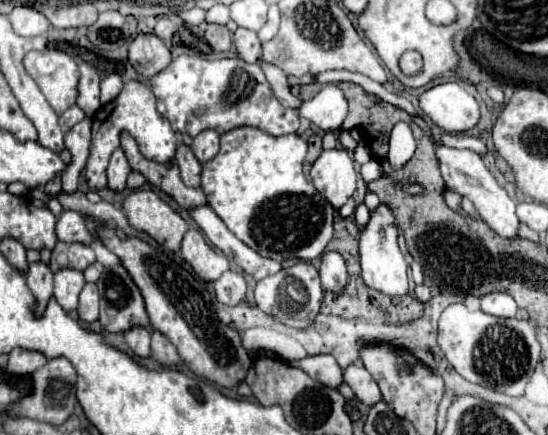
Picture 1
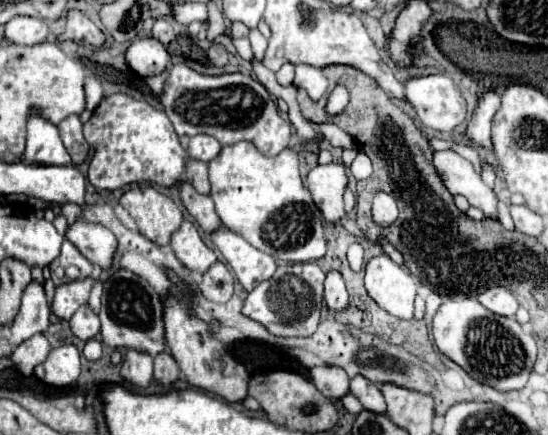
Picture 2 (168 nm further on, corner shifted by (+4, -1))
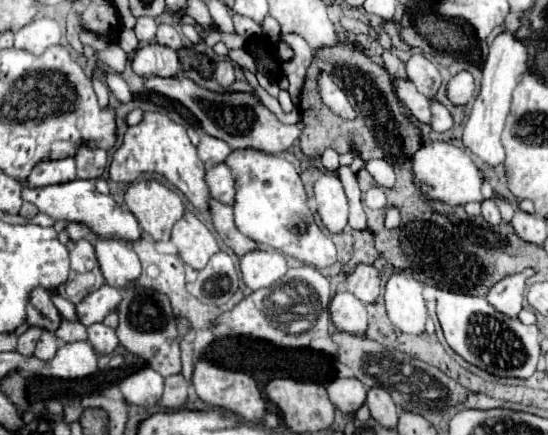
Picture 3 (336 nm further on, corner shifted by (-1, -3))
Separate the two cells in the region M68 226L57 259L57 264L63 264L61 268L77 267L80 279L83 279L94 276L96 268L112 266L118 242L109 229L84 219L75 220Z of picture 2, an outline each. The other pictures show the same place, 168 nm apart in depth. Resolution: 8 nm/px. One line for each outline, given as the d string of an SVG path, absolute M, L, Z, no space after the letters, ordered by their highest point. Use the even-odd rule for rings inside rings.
M84 219L75 220L68 226L64 239L72 242L95 268L109 269L112 266L118 242L109 229Z
M64 239L60 248L60 255L58 255L57 264L61 262L62 267L77 267L80 270L80 279L94 276L93 270L96 271L95 265L81 254L80 250L74 246L72 242Z

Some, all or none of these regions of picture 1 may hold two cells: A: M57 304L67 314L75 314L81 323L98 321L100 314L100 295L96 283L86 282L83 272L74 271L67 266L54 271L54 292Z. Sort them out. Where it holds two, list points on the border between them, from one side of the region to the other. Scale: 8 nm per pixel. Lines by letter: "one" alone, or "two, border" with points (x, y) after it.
A: two, border (86, 282), (78, 294), (75, 313)

